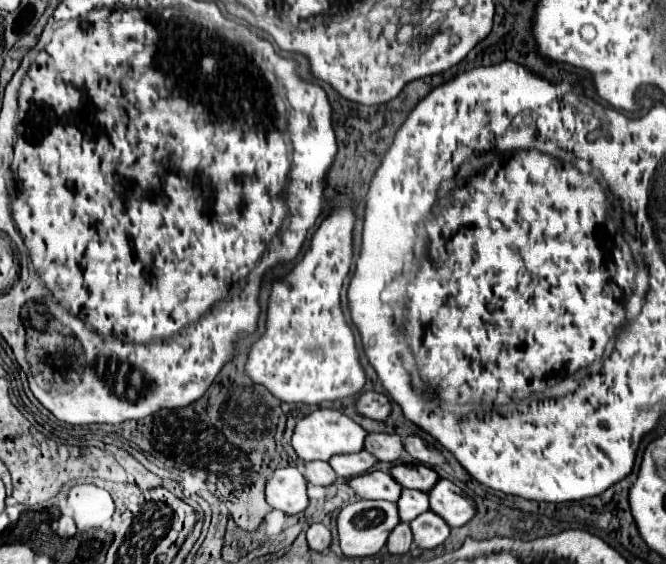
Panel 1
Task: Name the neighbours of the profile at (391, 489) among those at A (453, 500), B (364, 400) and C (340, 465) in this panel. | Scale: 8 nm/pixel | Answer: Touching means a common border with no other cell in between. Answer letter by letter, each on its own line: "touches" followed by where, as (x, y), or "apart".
A: apart
B: apart
C: touches (360, 474)

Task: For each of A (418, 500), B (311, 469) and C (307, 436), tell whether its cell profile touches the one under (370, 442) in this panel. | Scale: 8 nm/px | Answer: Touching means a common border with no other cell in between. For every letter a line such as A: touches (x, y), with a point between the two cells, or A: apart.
A: apart
B: apart
C: touches (364, 438)

